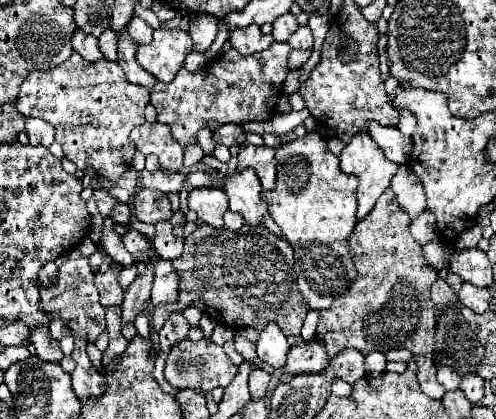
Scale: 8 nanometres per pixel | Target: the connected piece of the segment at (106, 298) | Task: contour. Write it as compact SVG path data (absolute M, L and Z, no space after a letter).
M115 263L107 273L97 273L95 275L95 285L99 289L99 303L103 307L111 307L111 305L121 305L123 303L123 289L119 285L119 273L121 273L123 265Z

